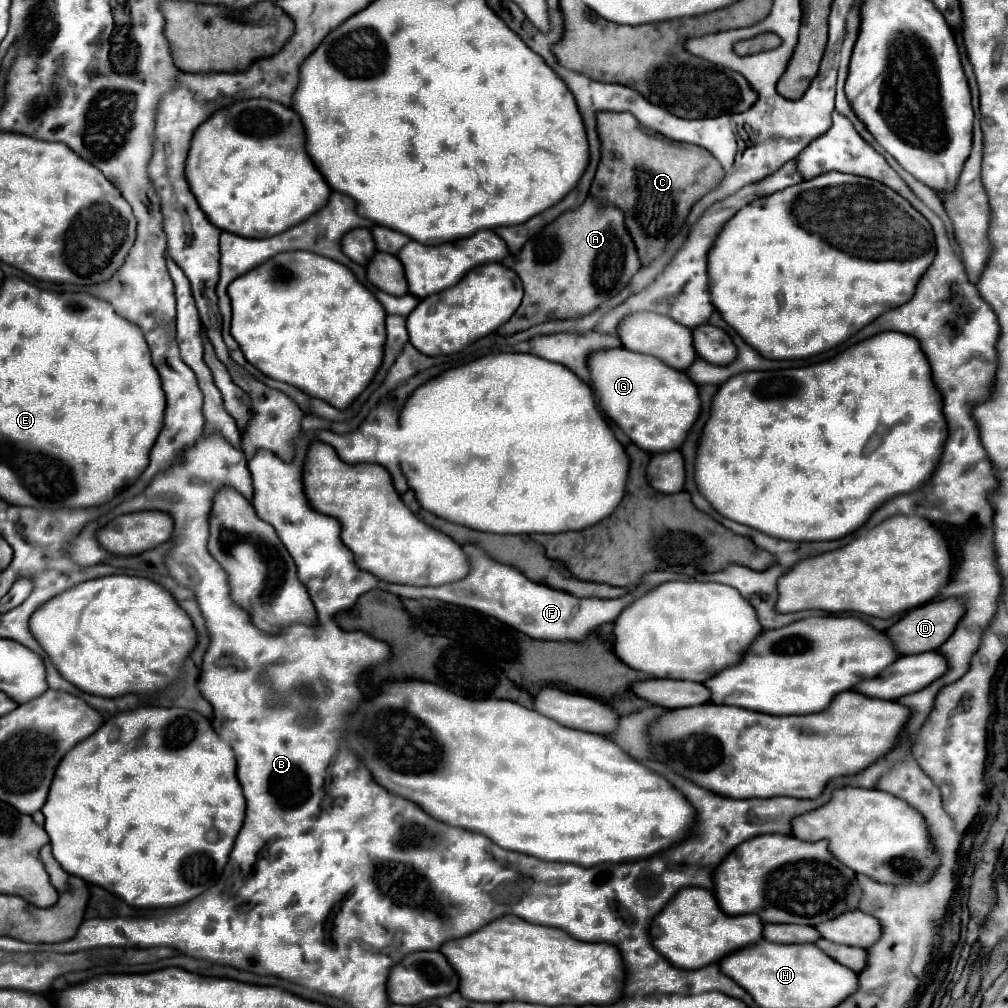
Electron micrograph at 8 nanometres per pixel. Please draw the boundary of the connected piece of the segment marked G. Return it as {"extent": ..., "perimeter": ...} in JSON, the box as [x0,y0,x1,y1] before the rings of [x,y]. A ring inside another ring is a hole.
{"extent":[586,348,700,454],"perimeter":[[[626,348],[594,350],[586,364],[594,400],[638,448],[656,454],[682,446],[700,410],[698,388],[684,372],[662,364],[662,360],[654,356],[630,352]]]}

